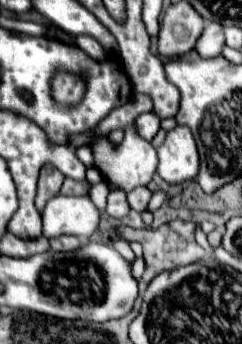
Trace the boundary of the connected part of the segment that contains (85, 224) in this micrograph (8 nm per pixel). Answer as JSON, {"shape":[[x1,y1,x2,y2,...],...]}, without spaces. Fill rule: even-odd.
{"shape":[[89,195,81,197,53,197,43,211,43,235,59,237,59,235,75,235,81,239,89,239,99,227,101,211,93,205]]}

